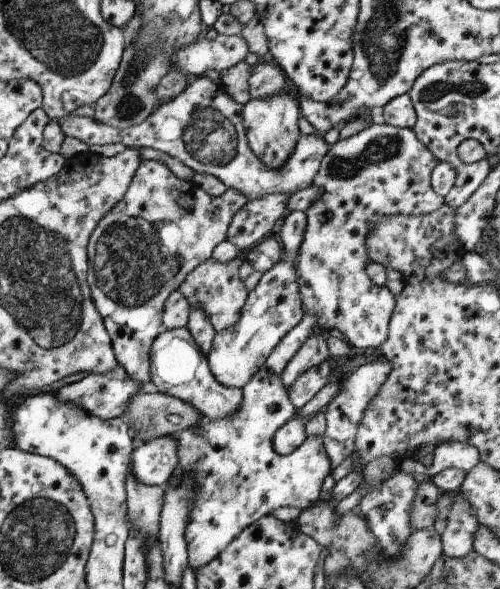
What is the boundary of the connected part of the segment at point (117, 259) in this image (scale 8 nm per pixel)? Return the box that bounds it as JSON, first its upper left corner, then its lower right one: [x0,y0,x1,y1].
[86,161,245,387]

